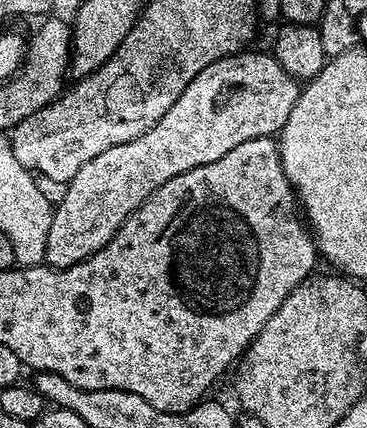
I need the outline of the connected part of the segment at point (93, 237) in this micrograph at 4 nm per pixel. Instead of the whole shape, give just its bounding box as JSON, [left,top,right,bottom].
[45,50,302,267]

